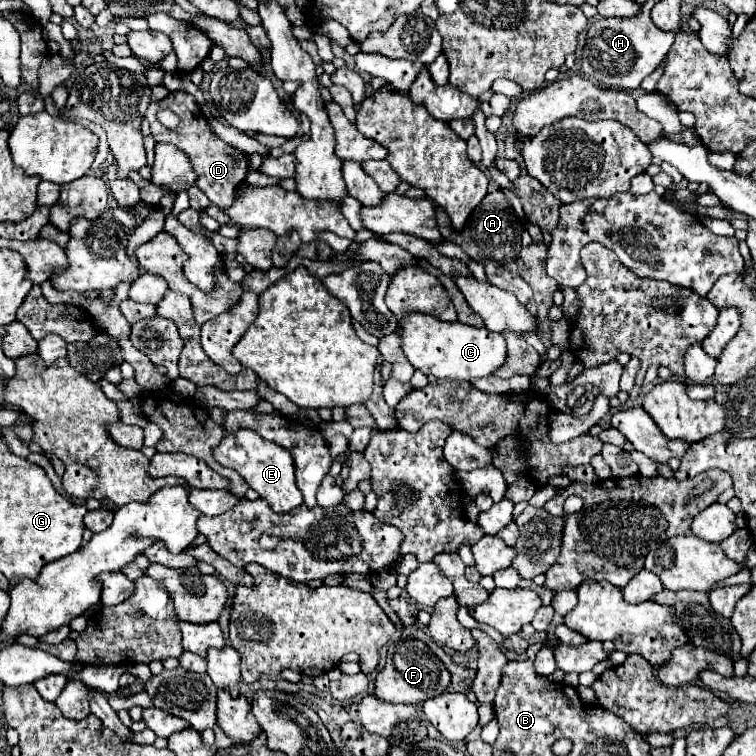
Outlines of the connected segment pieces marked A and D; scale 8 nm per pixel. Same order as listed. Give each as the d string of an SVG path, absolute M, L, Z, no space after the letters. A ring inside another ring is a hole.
M490 192L484 196L484 200L478 204L478 208L468 216L466 224L464 224L464 232L456 232L452 234L454 242L472 258L478 260L480 264L484 264L486 268L486 278L490 284L508 290L512 294L516 294L516 298L528 308L528 310L536 310L534 298L532 298L532 290L528 288L526 282L520 280L518 276L518 268L516 268L516 254L518 254L518 246L520 246L520 234L522 234L522 222L516 216L512 204L504 198L504 194L498 192Z
M170 92L164 100L160 102L152 102L148 106L148 112L146 112L146 120L150 122L150 130L156 138L156 142L170 142L174 144L176 148L180 148L192 162L192 168L194 172L198 174L196 178L196 186L210 198L212 204L216 204L218 208L228 208L234 200L234 190L238 184L244 182L246 174L248 174L248 154L236 150L234 146L230 144L224 144L222 140L218 140L212 130L208 128L206 124L206 118L202 114L202 110L198 108L198 104L194 102L194 98L186 92ZM162 108L168 108L172 110L174 114L178 114L180 118L180 124L170 130L166 126L162 126L158 120L156 120L156 112L162 110Z

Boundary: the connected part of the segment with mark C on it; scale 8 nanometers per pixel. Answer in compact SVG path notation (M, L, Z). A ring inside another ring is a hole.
M406 312L402 324L396 328L402 340L402 352L408 362L426 376L448 378L448 380L472 380L492 376L496 368L506 360L506 342L498 332L486 328L474 328L462 322L444 322L430 314Z

